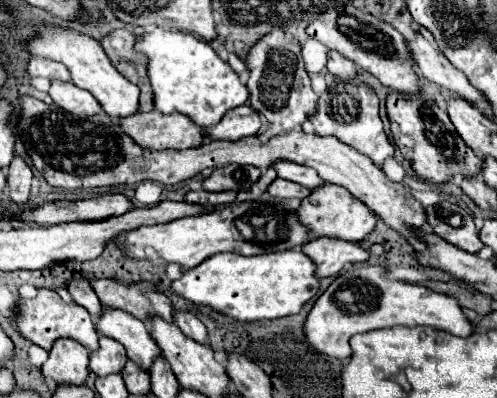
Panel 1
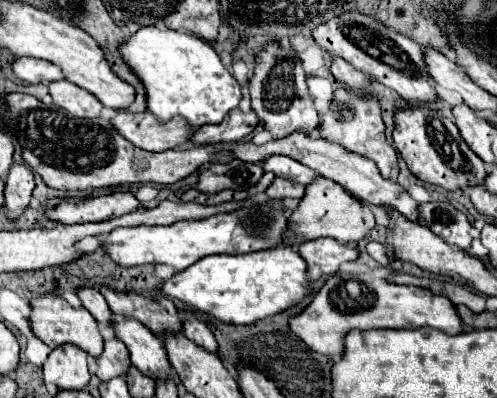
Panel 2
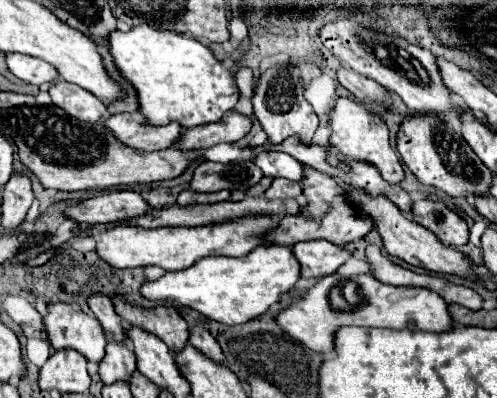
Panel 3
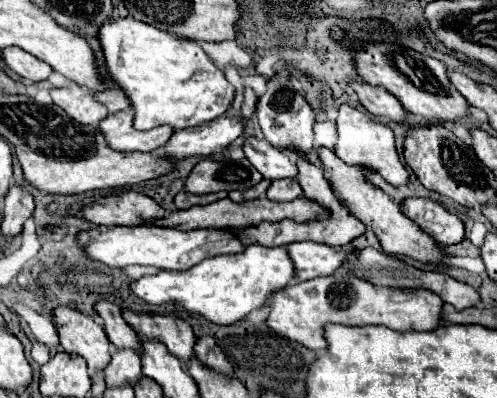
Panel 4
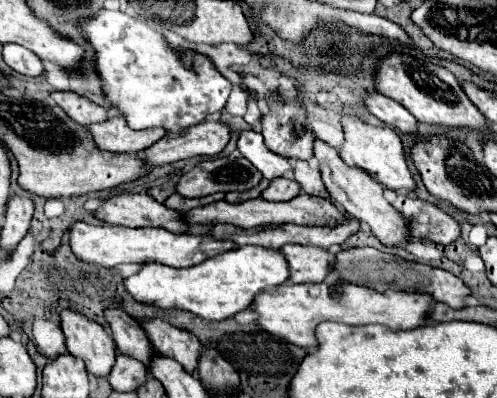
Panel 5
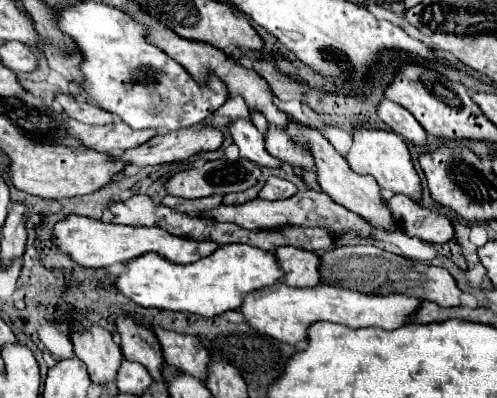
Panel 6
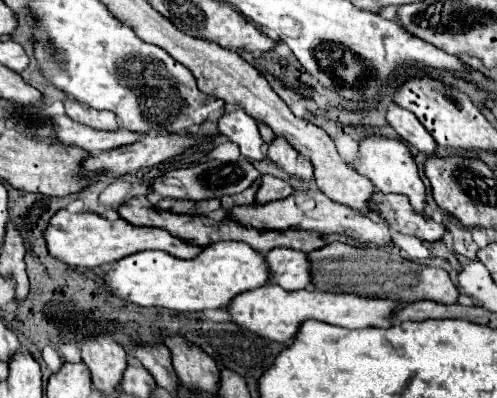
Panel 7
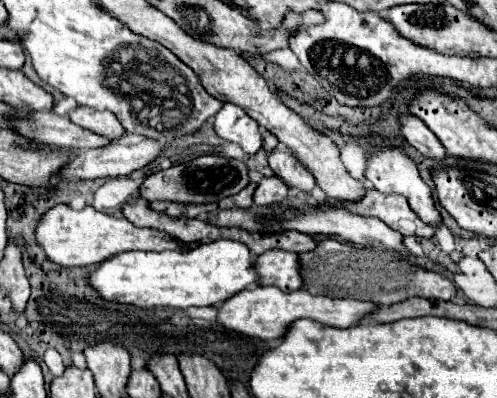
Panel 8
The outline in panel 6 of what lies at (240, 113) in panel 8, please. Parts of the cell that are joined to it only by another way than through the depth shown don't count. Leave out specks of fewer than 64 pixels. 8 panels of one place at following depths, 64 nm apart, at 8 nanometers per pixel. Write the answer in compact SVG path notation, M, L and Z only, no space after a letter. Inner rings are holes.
M236 118L228 124L228 132L232 134L234 144L240 148L240 156L252 160L262 168L276 168L282 166L280 160L268 156L264 148L264 136L256 130L250 118Z

